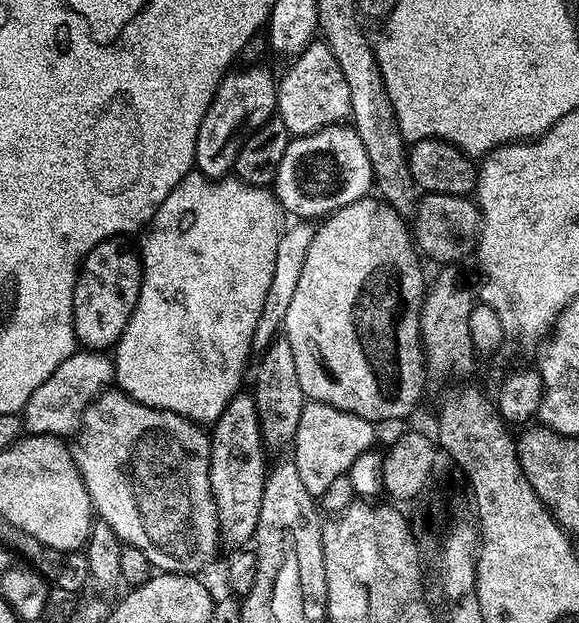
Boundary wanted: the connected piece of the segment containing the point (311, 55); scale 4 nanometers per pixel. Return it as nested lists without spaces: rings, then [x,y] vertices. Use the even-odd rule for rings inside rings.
[[[313,40],[292,62],[286,73],[279,76],[276,90],[276,115],[291,136],[308,135],[319,127],[339,124],[351,116],[350,89],[346,77],[323,40]]]

